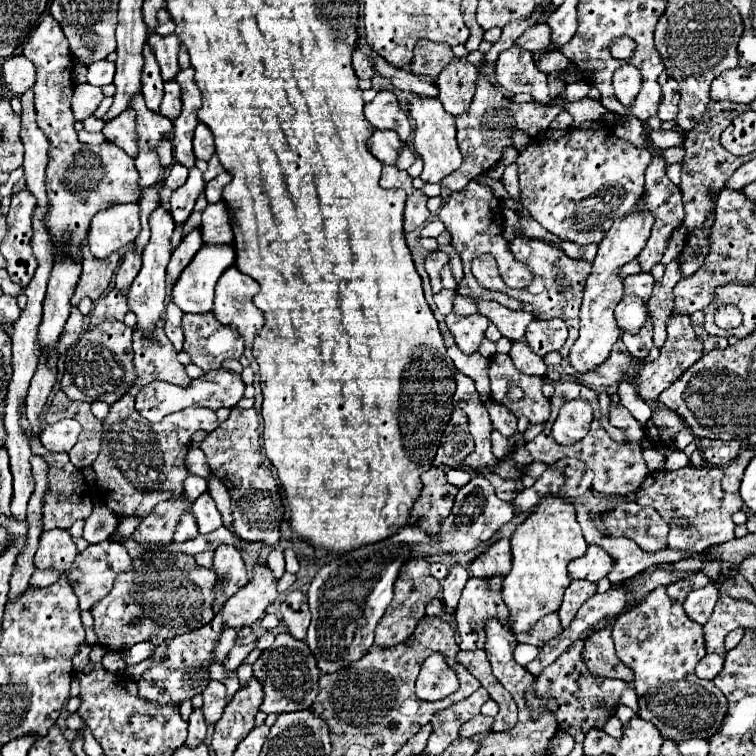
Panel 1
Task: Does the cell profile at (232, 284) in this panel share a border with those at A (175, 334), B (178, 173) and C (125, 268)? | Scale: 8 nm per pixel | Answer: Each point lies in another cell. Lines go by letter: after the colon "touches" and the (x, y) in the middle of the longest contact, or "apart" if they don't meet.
A: apart
B: apart
C: apart

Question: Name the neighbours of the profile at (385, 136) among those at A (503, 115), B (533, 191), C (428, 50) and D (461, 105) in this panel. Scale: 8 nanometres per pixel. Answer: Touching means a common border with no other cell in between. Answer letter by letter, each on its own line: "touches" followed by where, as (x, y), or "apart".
A: apart
B: apart
C: apart
D: apart

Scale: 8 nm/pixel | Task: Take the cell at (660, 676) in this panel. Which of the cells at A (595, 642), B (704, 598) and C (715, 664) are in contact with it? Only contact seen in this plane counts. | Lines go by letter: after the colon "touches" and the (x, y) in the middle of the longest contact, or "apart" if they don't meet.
A: touches (617, 656)
B: touches (689, 616)
C: touches (698, 675)

